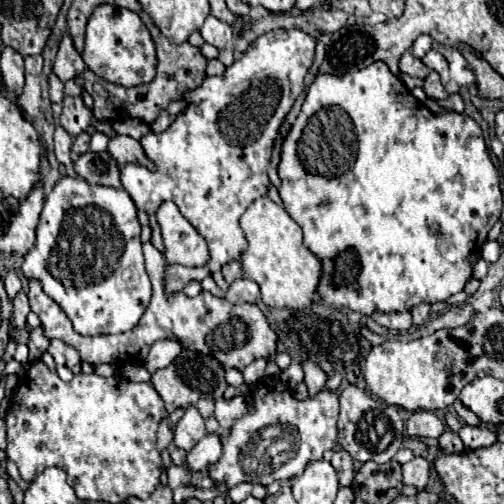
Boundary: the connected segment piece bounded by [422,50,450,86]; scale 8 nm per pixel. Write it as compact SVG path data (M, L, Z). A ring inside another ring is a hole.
M430 50L430 52L422 58L422 62L424 62L430 70L436 70L436 72L440 74L440 80L442 80L444 86L448 84L448 80L450 80L450 76L448 76L448 62L446 62L446 58L444 58L440 52Z

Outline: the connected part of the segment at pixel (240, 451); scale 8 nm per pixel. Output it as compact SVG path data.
M266 378L260 382L268 382L268 384L260 384L256 386L256 390L252 392L252 406L248 410L246 416L242 416L240 420L236 420L236 424L230 428L230 432L226 436L222 436L222 456L220 462L216 462L210 468L210 478L216 482L226 484L228 488L240 484L240 482L252 482L252 484L262 484L268 486L272 484L272 480L290 480L296 478L298 474L304 472L306 464L310 460L320 460L324 456L326 450L334 448L334 432L336 432L336 420L338 420L338 394L322 388L314 398L308 398L304 402L296 400L290 392L290 388L286 384L282 384L278 378Z

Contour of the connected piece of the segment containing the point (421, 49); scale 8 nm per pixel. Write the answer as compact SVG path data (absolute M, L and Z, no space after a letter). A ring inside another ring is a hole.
M420 36L420 38L414 42L414 46L412 46L412 54L414 54L416 58L422 58L430 48L432 48L432 38L430 38L430 36Z

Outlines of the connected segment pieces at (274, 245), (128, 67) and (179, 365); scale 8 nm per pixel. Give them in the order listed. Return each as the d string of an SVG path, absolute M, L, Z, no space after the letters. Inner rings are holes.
M270 198L254 200L240 218L240 226L248 240L248 250L242 254L246 278L258 282L262 302L270 308L308 308L316 298L316 284L322 278L322 264L302 242L300 226L288 212Z
M98 6L88 20L86 28L86 46L82 52L86 66L102 80L122 86L146 84L156 74L156 52L150 32L142 24L140 16L132 10L118 6Z
M184 348L182 354L166 368L156 370L152 374L152 386L160 394L160 398L166 404L166 410L176 410L176 408L188 408L190 404L196 404L200 398L212 398L218 400L224 396L224 390L228 388L226 378L224 378L224 366L208 354L188 350Z

